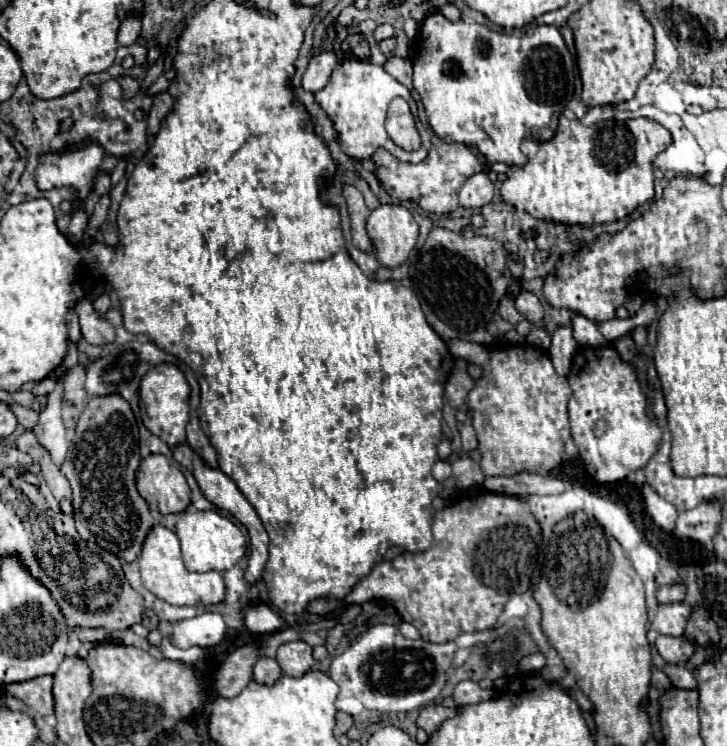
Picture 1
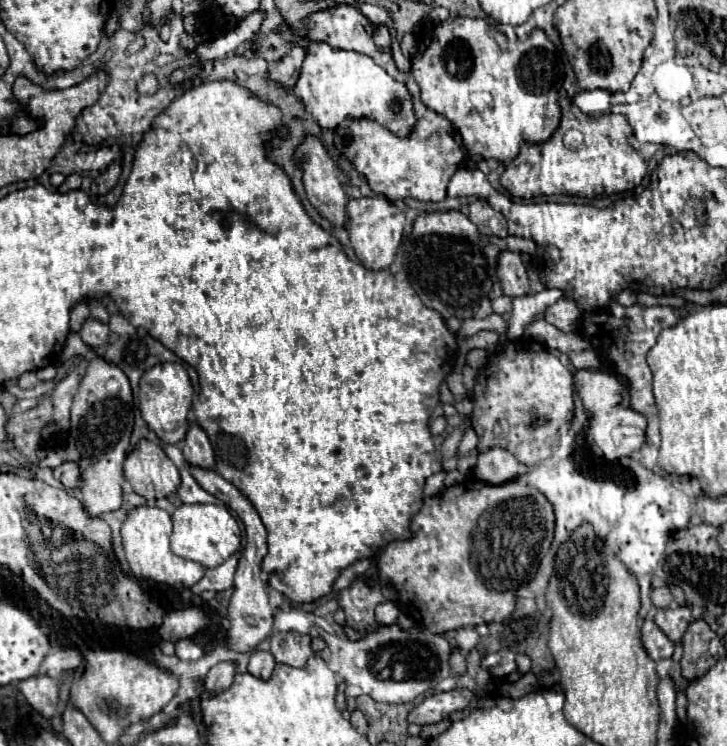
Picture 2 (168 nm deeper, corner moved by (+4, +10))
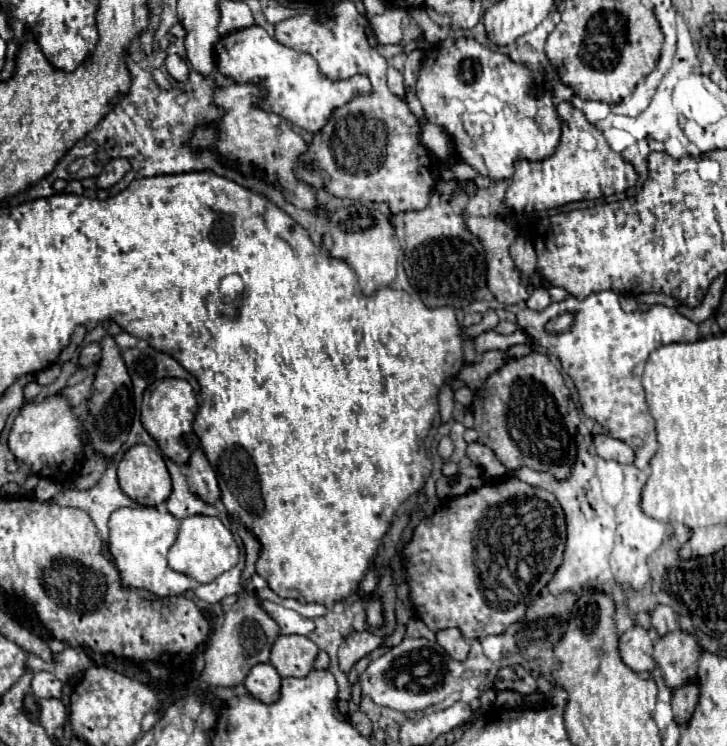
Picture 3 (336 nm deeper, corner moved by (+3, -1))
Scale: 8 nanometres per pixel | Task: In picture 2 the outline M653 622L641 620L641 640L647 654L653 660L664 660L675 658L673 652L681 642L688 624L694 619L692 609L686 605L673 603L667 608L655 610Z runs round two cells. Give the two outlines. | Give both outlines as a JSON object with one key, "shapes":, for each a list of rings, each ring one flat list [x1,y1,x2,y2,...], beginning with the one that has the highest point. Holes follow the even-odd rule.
{"shapes":[[[673,603,667,608,655,610,653,622,663,630,667,637,676,644,680,644,684,632,687,631,688,624,694,619,692,609,686,605]],[[641,620,640,631,643,646,653,660,658,661,666,658,673,660,675,658,673,652,675,652,675,648,678,650,678,644,671,641,670,637,667,637,655,622]]]}

